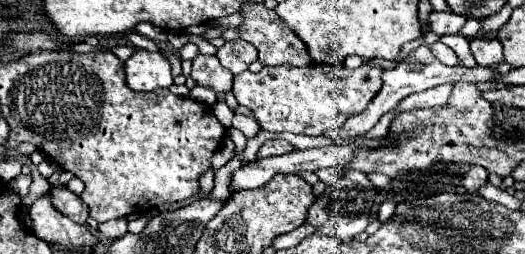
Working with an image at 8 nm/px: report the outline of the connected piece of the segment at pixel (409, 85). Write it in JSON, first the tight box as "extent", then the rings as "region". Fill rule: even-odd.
{"extent":[325,33,497,143],"region":[[[427,33],[425,43],[423,43],[419,49],[415,49],[413,53],[409,53],[409,57],[407,57],[403,63],[399,63],[397,67],[387,69],[387,71],[383,73],[383,87],[381,87],[379,95],[371,101],[371,107],[367,107],[367,111],[365,111],[363,115],[357,115],[355,119],[349,119],[349,121],[345,123],[345,127],[343,127],[343,129],[333,129],[333,131],[327,131],[327,133],[325,133],[325,137],[335,139],[337,143],[341,143],[341,141],[345,141],[345,139],[365,135],[367,131],[371,131],[371,129],[377,125],[377,121],[381,119],[381,115],[383,115],[383,113],[387,113],[387,111],[391,111],[393,107],[397,107],[397,103],[399,103],[403,97],[411,95],[411,93],[425,91],[425,89],[435,87],[435,85],[441,85],[441,83],[457,83],[457,81],[485,83],[485,81],[491,81],[491,79],[493,79],[493,75],[497,75],[493,69],[479,67],[479,65],[475,65],[475,67],[461,67],[461,65],[459,65],[459,67],[447,67],[447,65],[443,65],[443,63],[441,63],[441,61],[437,61],[437,59],[433,57],[433,53],[429,51],[429,45],[435,41],[435,37],[437,37],[435,33]]]}

